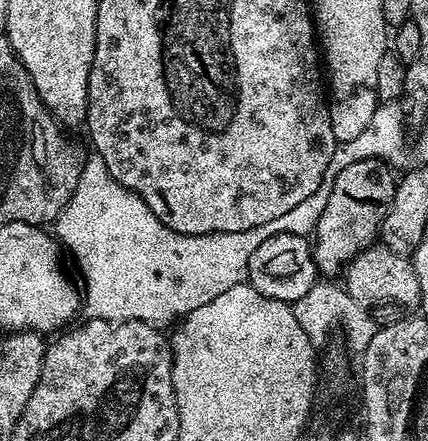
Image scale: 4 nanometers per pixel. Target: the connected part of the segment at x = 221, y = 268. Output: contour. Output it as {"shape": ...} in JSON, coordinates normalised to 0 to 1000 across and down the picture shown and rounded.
{"shape":[[[897,231],[874,249],[874,268],[864,268],[864,286],[836,304],[836,313],[818,313],[818,322],[787,327],[780,349],[771,358],[771,376],[762,376],[757,410],[724,440],[724,449],[687,476],[657,485],[640,494],[640,503],[621,503],[621,512],[593,512],[593,522],[565,522],[563,526],[512,526],[509,531],[472,531],[470,535],[437,535],[416,531],[390,517],[371,494],[304,431],[294,431],[248,385],[248,367],[238,358],[215,349],[199,361],[192,376],[192,395],[182,404],[182,417],[164,458],[143,476],[126,501],[126,533],[164,578],[178,587],[187,617],[196,624],[196,653],[192,644],[192,698],[217,726],[252,726],[259,735],[283,730],[332,730],[334,735],[362,735],[367,739],[409,737],[423,721],[442,717],[463,694],[481,694],[481,685],[500,685],[509,667],[537,658],[537,649],[572,642],[579,624],[579,596],[584,576],[621,549],[621,540],[640,540],[650,531],[687,531],[713,540],[727,537],[738,524],[738,506],[762,476],[762,456],[771,451],[771,431],[780,431],[780,401],[799,395],[808,376],[848,363],[895,363],[909,374],[925,370],[944,354],[953,327],[944,320],[949,283],[944,259],[932,243],[916,231]]]}

